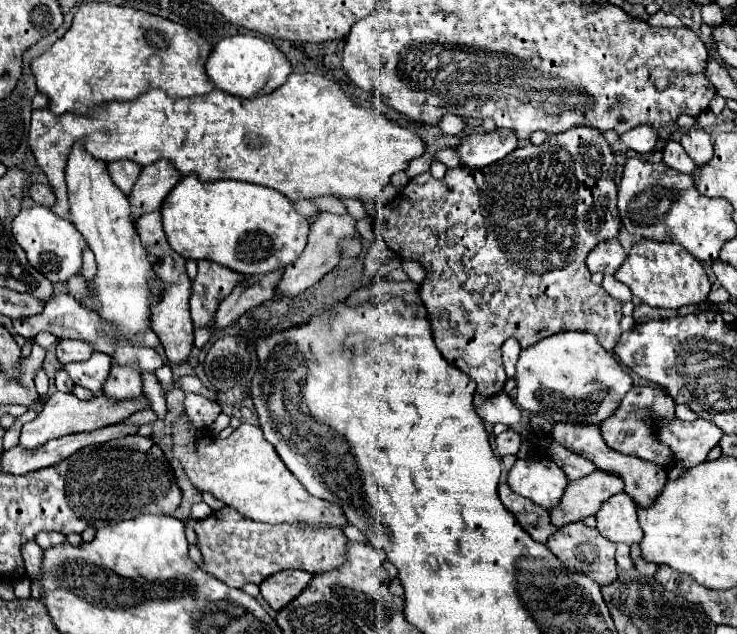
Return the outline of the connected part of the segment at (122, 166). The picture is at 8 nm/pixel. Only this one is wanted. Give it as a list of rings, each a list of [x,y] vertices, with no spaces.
[[[122,159],[120,163],[110,163],[110,165],[108,165],[108,173],[110,173],[112,183],[114,183],[124,195],[130,193],[132,185],[136,183],[136,179],[138,179],[138,175],[140,175],[140,169],[142,169],[142,167],[140,167],[138,163],[132,163],[132,161],[126,161],[126,159]]]

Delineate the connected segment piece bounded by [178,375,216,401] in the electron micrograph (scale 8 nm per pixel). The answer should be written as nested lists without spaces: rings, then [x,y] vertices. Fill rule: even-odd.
[[[194,375],[194,377],[182,377],[178,381],[178,387],[184,389],[184,391],[192,391],[192,393],[200,393],[212,401],[216,401],[216,393],[210,389],[210,387],[204,387],[204,383]]]

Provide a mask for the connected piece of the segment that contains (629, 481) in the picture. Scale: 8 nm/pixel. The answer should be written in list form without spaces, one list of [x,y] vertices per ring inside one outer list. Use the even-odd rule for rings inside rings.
[[[554,425],[552,437],[554,437],[560,445],[564,445],[564,447],[572,449],[574,453],[578,453],[578,455],[590,459],[600,471],[608,471],[608,473],[620,477],[620,479],[624,481],[624,493],[628,493],[628,495],[636,501],[636,505],[642,507],[642,509],[646,509],[646,507],[650,507],[650,505],[654,503],[654,499],[660,495],[660,491],[664,489],[664,485],[666,485],[666,481],[668,481],[668,479],[666,479],[666,471],[664,471],[660,465],[612,451],[612,449],[604,443],[604,439],[602,439],[602,435],[600,435],[600,427]]]

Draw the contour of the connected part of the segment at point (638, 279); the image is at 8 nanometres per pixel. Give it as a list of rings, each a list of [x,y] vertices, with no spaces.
[[[640,239],[632,245],[626,261],[616,271],[616,279],[626,283],[642,303],[662,309],[696,305],[706,301],[710,293],[710,279],[702,263],[692,253],[678,243],[660,243],[652,239]]]

